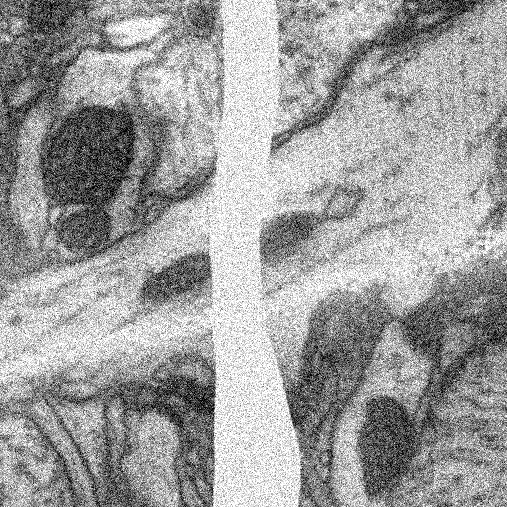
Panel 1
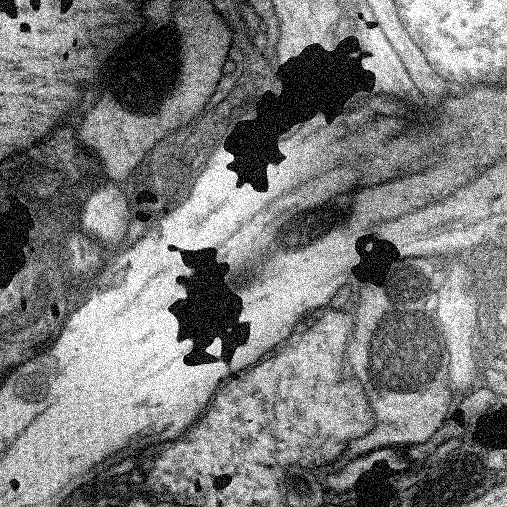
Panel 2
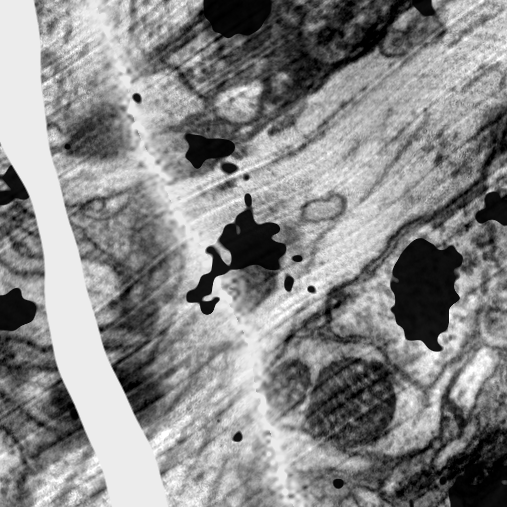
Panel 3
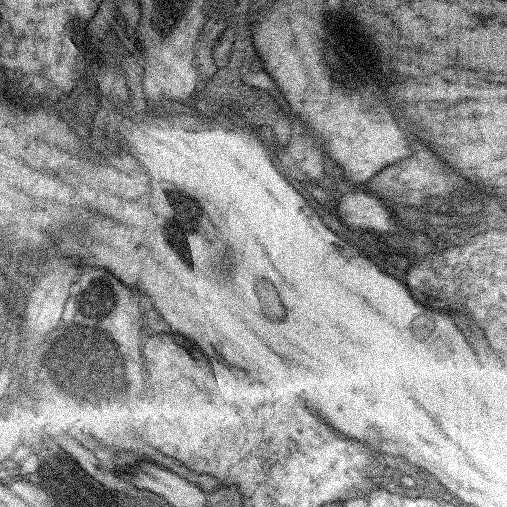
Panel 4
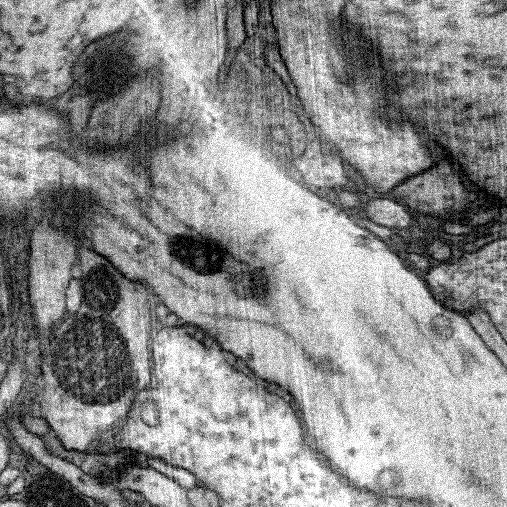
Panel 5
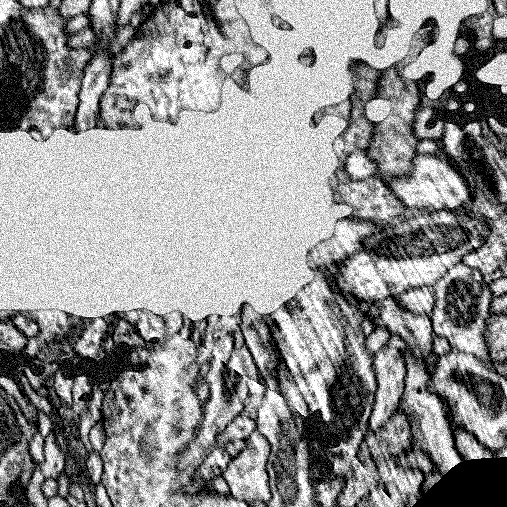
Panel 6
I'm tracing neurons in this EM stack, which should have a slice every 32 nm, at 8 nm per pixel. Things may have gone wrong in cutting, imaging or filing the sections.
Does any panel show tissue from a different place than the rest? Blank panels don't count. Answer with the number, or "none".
6

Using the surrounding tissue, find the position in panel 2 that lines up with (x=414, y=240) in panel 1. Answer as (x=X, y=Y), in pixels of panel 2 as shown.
(x=127, y=301)

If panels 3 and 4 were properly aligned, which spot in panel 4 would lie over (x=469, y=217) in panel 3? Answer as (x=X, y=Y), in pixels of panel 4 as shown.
(x=309, y=430)

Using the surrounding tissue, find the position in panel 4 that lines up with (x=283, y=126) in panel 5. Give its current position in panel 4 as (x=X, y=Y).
(x=266, y=124)

